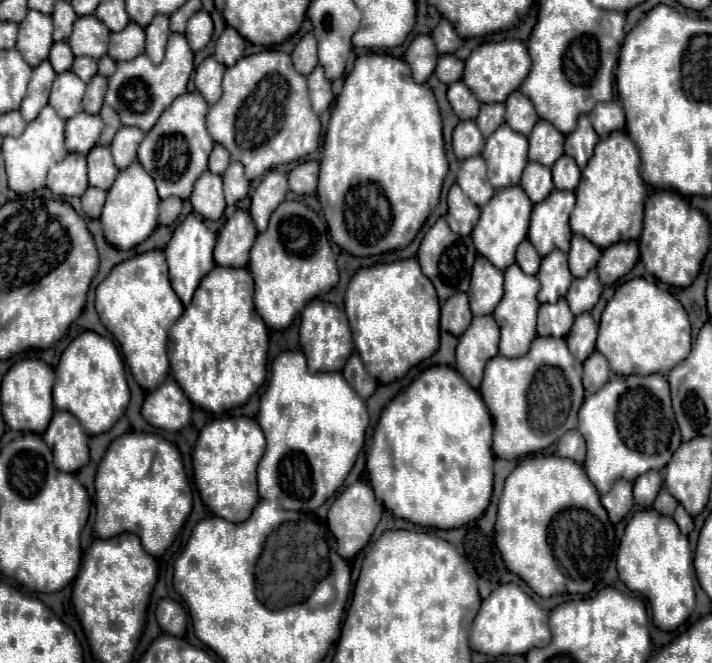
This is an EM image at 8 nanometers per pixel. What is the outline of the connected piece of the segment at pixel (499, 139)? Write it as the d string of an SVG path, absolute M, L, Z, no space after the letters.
M502 124L484 146L484 160L488 164L488 182L500 190L510 184L518 184L524 166L528 164L528 138L520 132L512 132L508 124Z

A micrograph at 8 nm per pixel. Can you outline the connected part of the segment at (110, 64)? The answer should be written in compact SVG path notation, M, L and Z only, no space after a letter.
M104 56L98 60L98 74L104 78L110 78L112 72L116 70L116 62L110 56Z

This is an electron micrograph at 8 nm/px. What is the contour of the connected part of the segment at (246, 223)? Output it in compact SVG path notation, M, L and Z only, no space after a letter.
M236 210L218 232L214 260L218 266L246 266L256 238L256 226L246 210Z

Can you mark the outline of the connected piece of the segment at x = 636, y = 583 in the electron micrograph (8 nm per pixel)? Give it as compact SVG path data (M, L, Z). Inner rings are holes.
M654 508L640 510L628 522L618 546L616 568L620 580L632 590L648 598L652 608L652 622L660 630L676 630L694 610L692 586L692 552L688 538L678 530L670 516L660 516Z

